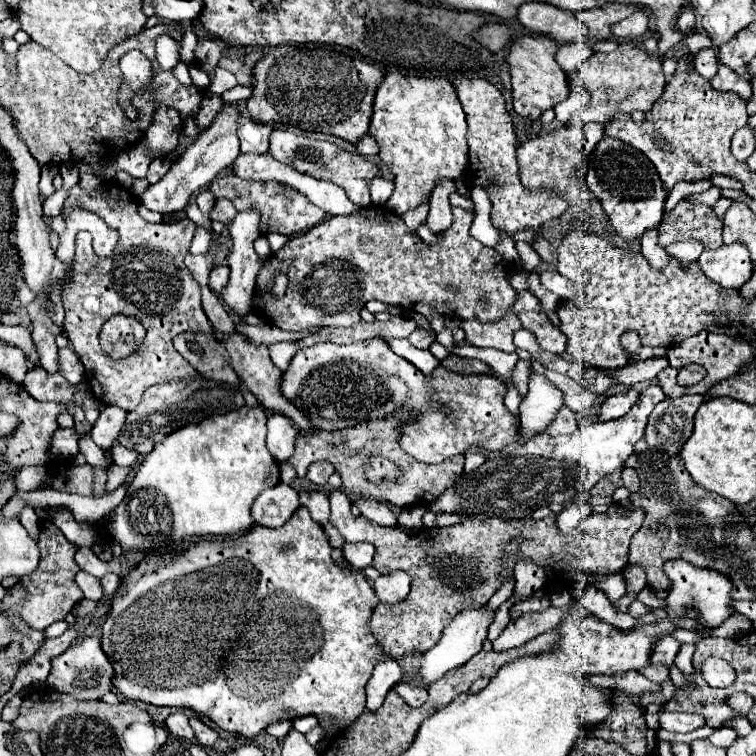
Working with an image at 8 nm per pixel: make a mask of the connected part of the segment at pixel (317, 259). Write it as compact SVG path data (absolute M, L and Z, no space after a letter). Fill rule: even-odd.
M372 206L346 216L332 216L312 230L292 238L258 274L258 288L264 288L278 270L284 270L290 280L282 300L270 300L268 294L262 296L262 302L266 302L268 320L274 326L290 332L302 332L318 326L354 326L360 320L360 310L368 300L382 300L384 304L416 310L424 316L432 314L440 318L480 322L500 320L506 312L512 310L518 298L518 292L508 282L510 264L494 248L488 248L470 236L470 226L474 220L472 210L456 206L452 208L452 214L454 222L446 232L438 234L442 240L438 244L426 244L422 238L408 232L404 220L386 206ZM482 296L488 296L486 304L480 302Z

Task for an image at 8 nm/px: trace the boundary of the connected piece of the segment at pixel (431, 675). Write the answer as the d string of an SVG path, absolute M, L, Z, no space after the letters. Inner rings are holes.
M486 606L462 610L462 614L458 614L458 618L454 618L446 626L446 630L442 632L442 638L438 640L438 644L434 648L430 648L420 658L420 676L422 676L422 682L428 686L428 684L436 682L438 678L442 678L448 670L466 664L474 654L478 654L482 650L482 644L484 644L486 636L488 636L488 626L492 624L492 620L494 620L494 612L486 610Z

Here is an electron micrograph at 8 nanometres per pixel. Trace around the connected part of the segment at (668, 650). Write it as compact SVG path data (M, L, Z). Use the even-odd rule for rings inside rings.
M672 636L658 638L650 654L650 664L638 672L656 684L666 682L670 678L670 666L674 664L678 650L680 650L680 642L676 642Z

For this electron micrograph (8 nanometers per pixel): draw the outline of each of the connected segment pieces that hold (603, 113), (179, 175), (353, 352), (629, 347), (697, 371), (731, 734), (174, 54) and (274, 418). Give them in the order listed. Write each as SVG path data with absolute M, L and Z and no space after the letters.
M620 42L620 46L610 54L592 54L580 68L582 78L588 84L592 102L576 112L570 118L570 124L590 124L598 122L604 126L604 122L610 122L614 112L632 112L632 110L650 110L650 106L662 96L666 80L662 72L662 58L658 54L644 52L634 42Z
M224 104L224 108L220 110L220 114L214 118L212 126L208 130L204 130L194 144L190 144L186 148L186 152L178 158L178 162L172 164L172 168L168 170L168 174L156 182L150 184L142 194L140 200L142 204L152 210L152 212L160 212L160 214L172 214L172 212L180 212L188 200L190 194L198 188L208 188L208 184L224 170L228 168L236 156L240 154L240 142L236 136L236 124L240 118L240 110L236 104Z
M382 338L346 346L322 342L310 350L298 350L288 372L284 372L282 392L290 402L300 406L318 430L354 426L356 414L364 406L370 410L370 422L400 414L404 406L418 412L414 420L400 426L400 446L424 464L440 464L470 448L496 452L518 440L520 422L504 406L506 384L500 378L488 374L458 374L444 366L424 376L420 370L416 372L414 364L394 354Z
M634 331L624 333L621 337L621 343L629 354L629 363L637 362L637 356L643 346L637 333Z
M688 364L688 366L684 366L684 368L678 370L678 384L680 384L680 386L688 386L690 380L702 378L702 376L704 376L702 366L698 366L698 364Z
M722 727L715 729L708 739L715 746L728 748L736 738L737 734L732 728Z
M158 38L156 42L158 50L158 64L160 68L174 68L178 64L178 44L172 38Z
M284 414L268 416L268 436L266 446L272 457L282 463L288 460L294 452L294 444L298 430L292 426L290 418Z

